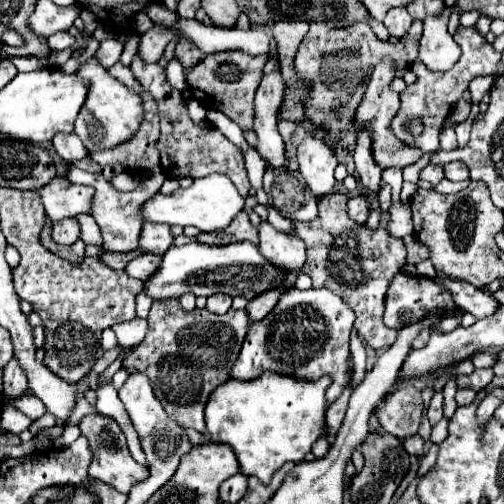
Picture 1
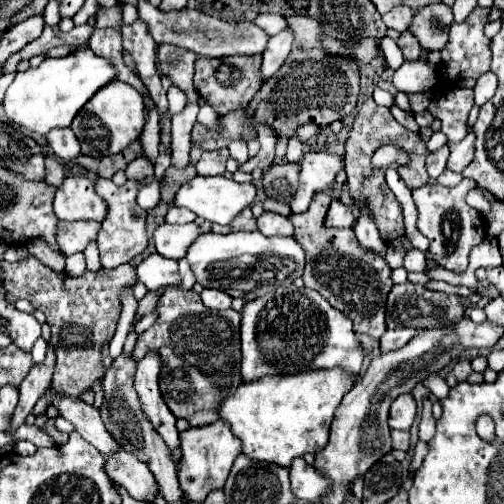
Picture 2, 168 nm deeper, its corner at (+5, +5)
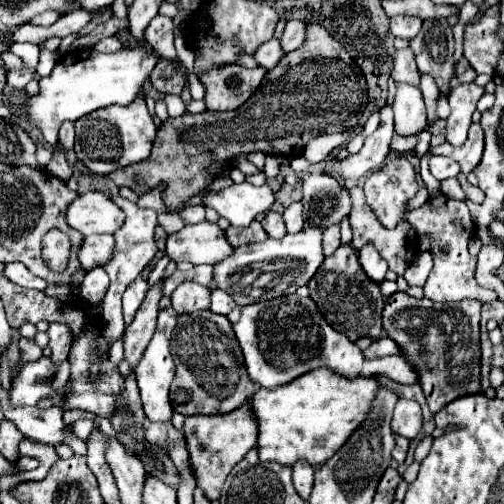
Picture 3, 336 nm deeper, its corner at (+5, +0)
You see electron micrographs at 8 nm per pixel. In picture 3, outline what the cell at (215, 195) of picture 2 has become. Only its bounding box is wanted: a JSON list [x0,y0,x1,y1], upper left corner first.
[205,185,275,227]

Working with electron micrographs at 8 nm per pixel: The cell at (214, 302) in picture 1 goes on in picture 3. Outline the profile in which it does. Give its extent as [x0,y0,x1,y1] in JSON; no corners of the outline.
[211,289,237,315]

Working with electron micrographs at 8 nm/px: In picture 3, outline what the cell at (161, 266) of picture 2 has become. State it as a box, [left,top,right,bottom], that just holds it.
[171,283,211,315]

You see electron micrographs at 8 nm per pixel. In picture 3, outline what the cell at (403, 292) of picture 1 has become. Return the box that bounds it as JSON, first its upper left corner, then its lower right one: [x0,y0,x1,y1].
[383,291,483,413]

